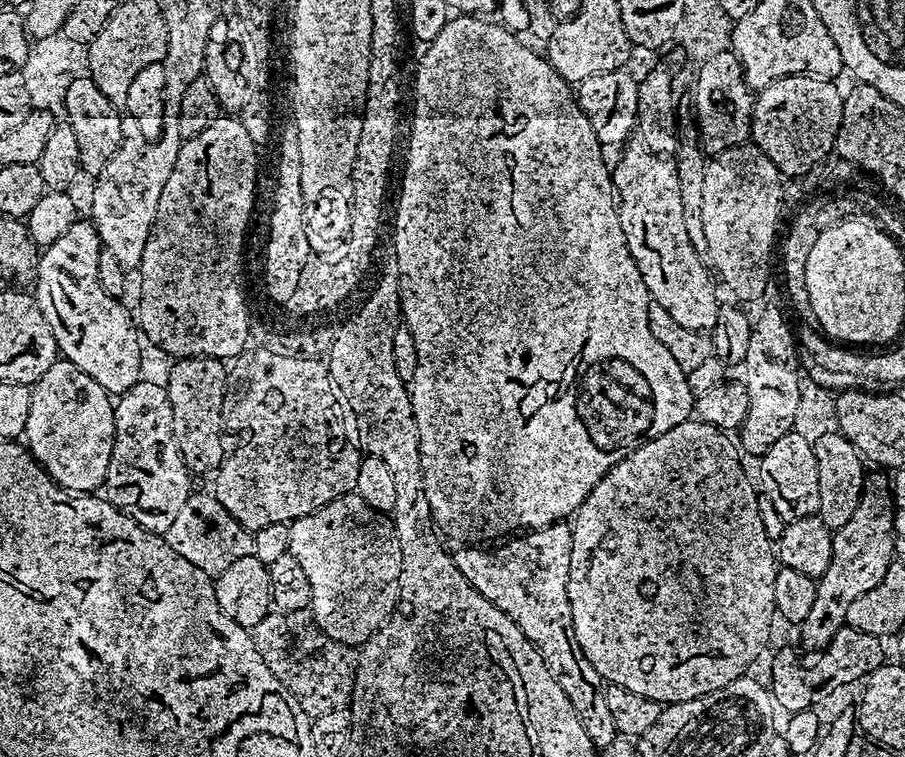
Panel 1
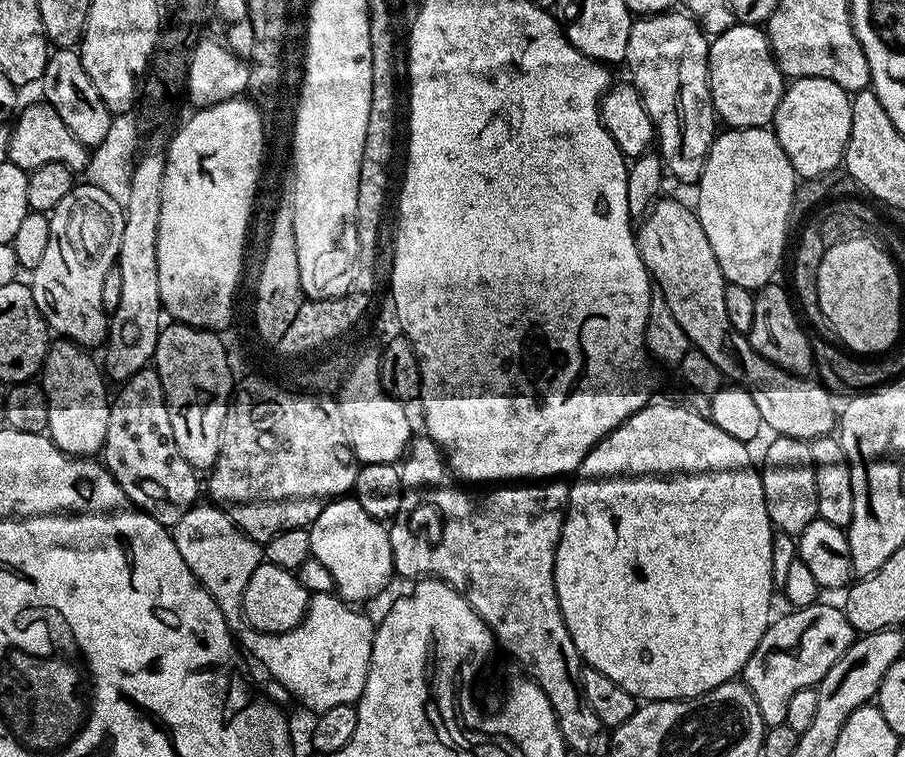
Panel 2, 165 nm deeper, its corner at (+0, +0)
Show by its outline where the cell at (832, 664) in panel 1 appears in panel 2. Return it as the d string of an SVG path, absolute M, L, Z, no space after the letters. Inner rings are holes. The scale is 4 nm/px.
M817 602L805 608L792 608L769 623L762 642L750 654L742 673L742 682L754 694L765 725L773 728L784 723L786 706L798 690L816 688L820 679L846 654L858 635L846 618L843 607Z

